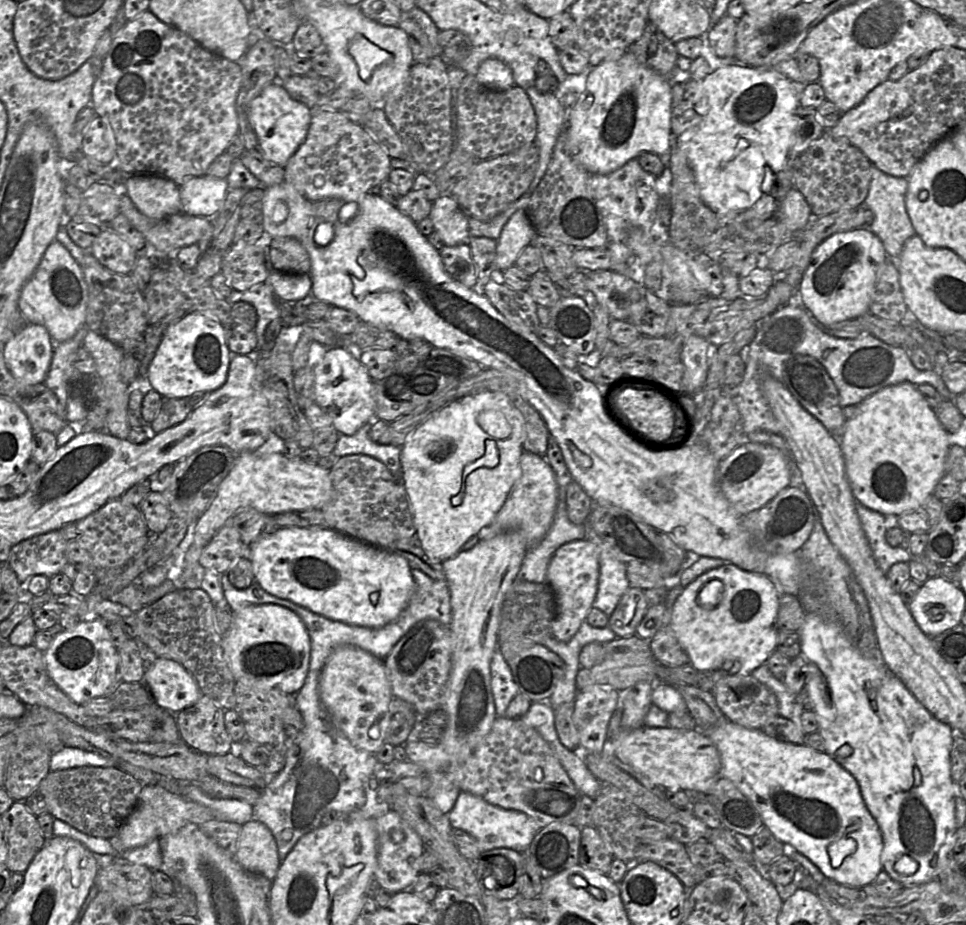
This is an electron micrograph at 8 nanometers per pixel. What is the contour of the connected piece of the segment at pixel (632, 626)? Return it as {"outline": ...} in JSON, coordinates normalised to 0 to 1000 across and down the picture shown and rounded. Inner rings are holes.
{"outline":[[[652,634],[630,666],[628,677],[639,689],[653,688],[658,683],[671,655],[667,638]]]}

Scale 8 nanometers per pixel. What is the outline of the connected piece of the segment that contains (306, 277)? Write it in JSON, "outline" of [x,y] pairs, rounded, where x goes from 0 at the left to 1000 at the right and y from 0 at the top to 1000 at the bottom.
{"outline":[[[281,292],[276,305],[283,311],[284,318],[299,326],[314,324],[323,315],[321,296],[306,296]]]}

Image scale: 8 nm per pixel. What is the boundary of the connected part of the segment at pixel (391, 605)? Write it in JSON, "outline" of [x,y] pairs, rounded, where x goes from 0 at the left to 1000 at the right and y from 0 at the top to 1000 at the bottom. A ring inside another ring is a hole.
{"outline":[[[288,571],[259,591],[264,629],[271,637],[343,670],[396,678],[414,665],[430,638],[427,614],[416,600],[342,571]]]}

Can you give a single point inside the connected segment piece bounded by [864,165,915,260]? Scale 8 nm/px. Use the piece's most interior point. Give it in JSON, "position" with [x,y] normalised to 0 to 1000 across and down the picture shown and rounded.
{"position":[917,213]}

